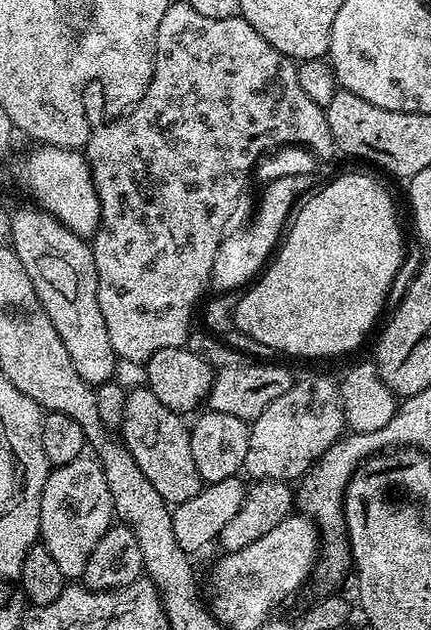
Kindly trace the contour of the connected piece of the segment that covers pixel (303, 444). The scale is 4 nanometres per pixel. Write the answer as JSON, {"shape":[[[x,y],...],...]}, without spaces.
{"shape":[[[305,378],[294,381],[293,386],[287,392],[283,392],[283,396],[279,396],[279,400],[275,400],[271,404],[267,404],[267,408],[261,413],[258,418],[253,419],[249,428],[249,443],[247,444],[247,460],[245,461],[243,470],[247,475],[250,474],[250,479],[264,480],[267,482],[287,482],[292,483],[293,478],[296,480],[304,479],[305,475],[316,466],[317,461],[332,448],[337,439],[342,437],[343,431],[346,429],[347,423],[345,420],[345,408],[341,404],[341,391],[336,381],[332,382],[329,378]]]}

